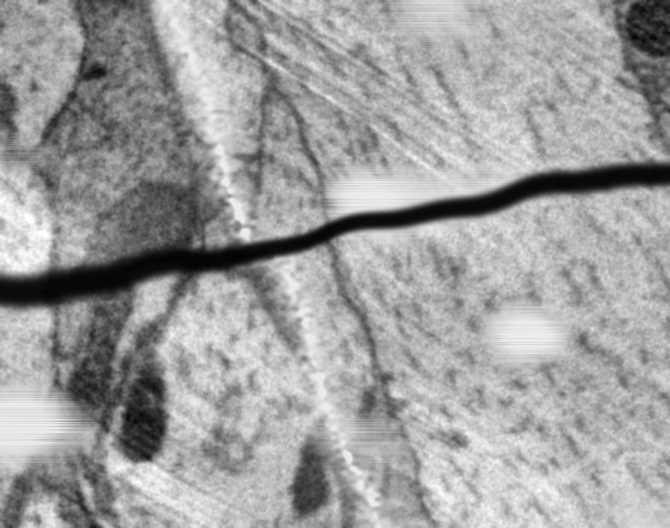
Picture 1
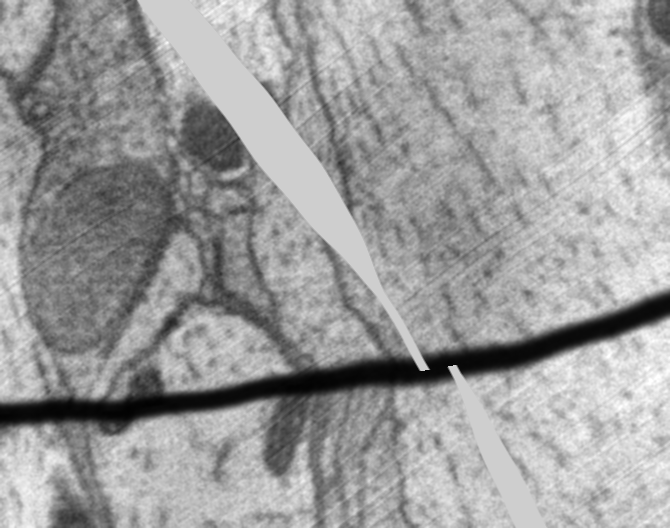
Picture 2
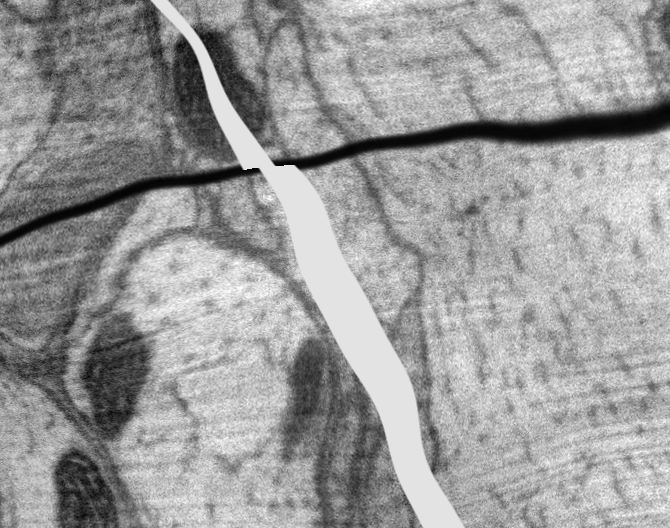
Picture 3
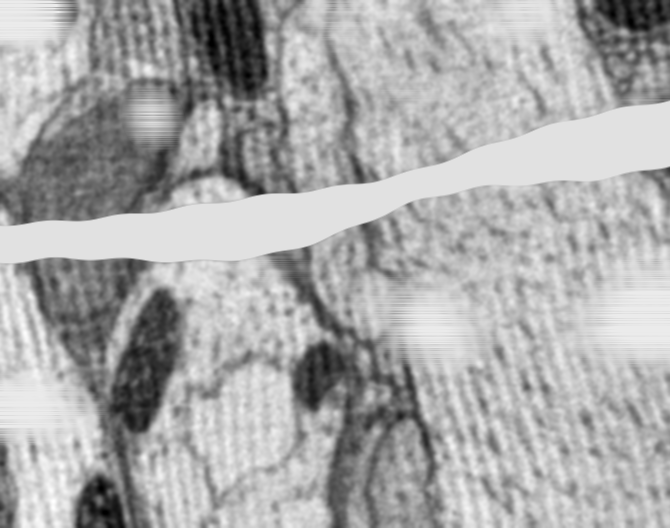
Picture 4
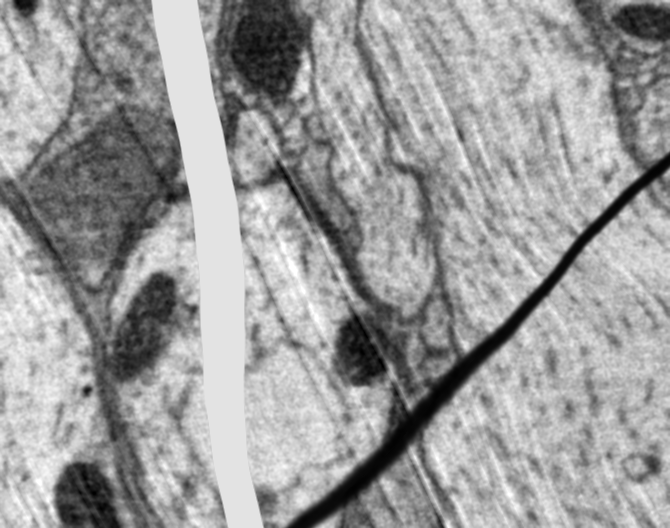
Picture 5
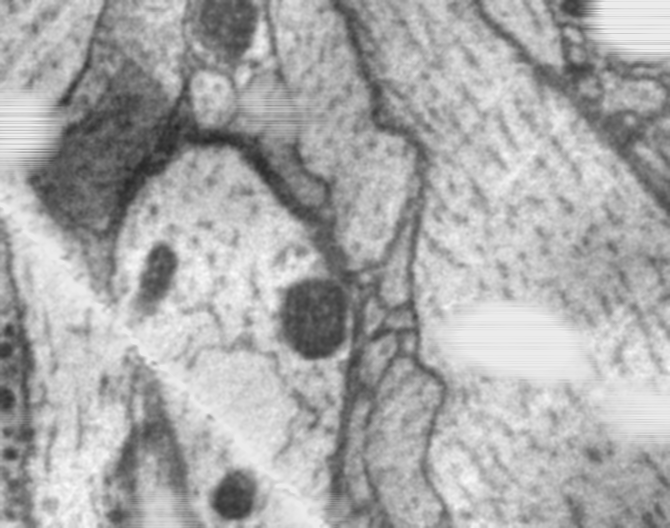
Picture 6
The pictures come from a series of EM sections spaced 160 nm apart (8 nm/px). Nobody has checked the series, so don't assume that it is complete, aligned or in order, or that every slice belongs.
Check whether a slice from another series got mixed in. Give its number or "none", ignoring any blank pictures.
none

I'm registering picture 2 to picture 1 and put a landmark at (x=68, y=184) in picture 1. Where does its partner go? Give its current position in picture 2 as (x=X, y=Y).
(x=47, y=160)

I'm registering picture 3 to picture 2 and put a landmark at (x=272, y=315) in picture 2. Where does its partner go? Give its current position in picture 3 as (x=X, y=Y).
(x=270, y=269)

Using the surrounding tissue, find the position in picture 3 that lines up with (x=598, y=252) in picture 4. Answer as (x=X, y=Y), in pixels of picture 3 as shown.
(x=612, y=174)

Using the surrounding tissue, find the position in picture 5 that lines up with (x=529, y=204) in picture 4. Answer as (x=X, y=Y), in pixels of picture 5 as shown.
(x=524, y=182)

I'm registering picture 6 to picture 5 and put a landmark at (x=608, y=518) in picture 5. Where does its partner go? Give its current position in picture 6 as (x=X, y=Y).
(x=620, y=522)

